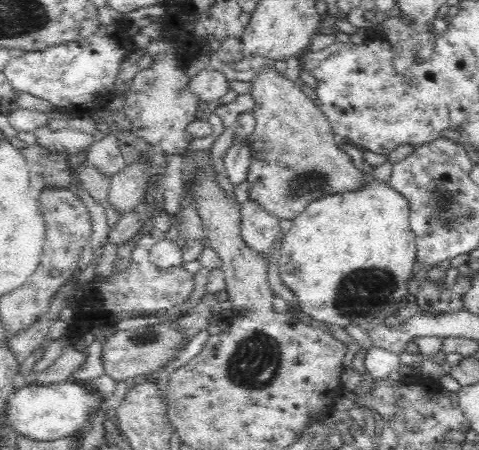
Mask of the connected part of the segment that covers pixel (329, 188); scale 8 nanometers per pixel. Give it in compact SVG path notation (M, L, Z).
M258 60L254 64L256 72L252 82L250 93L254 102L253 116L255 117L255 130L251 135L256 141L252 148L253 156L249 168L247 180L252 184L249 198L258 200L270 213L280 219L294 219L304 212L306 206L313 200L344 192L344 190L356 190L356 186L362 184L363 172L356 168L347 154L341 152L338 146L339 139L336 137L332 125L312 100L292 80L284 76L282 66L273 61Z

